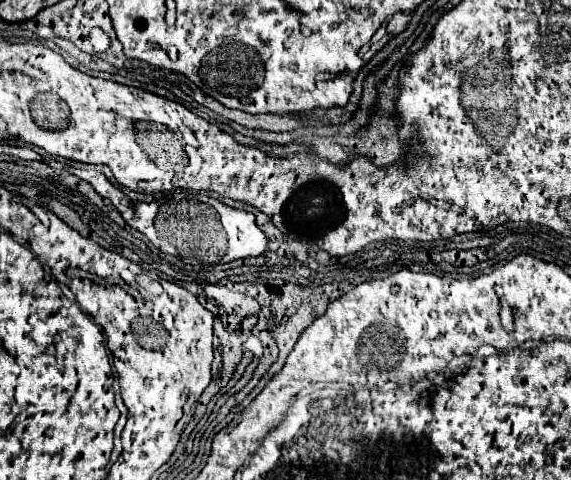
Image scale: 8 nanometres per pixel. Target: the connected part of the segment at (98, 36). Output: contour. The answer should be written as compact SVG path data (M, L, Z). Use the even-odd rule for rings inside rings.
M92 28L88 34L88 40L96 52L106 52L106 48L110 48L110 38L102 32L102 28Z

